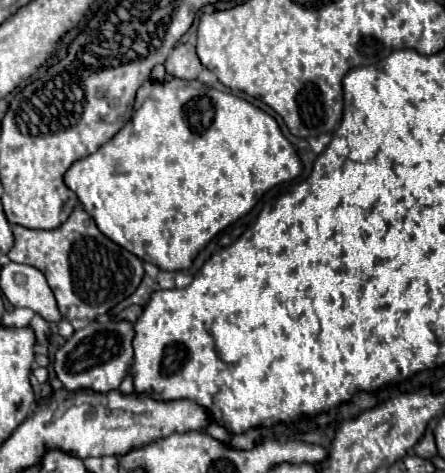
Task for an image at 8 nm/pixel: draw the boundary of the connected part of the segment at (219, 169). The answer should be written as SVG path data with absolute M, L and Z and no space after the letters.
M172 78L168 82L144 82L136 96L138 96L136 98L138 106L136 106L132 118L122 128L122 132L118 132L98 152L90 154L90 156L86 156L82 160L76 160L68 168L68 172L64 174L64 182L78 196L79 202L84 206L84 210L94 218L96 226L100 228L100 232L104 236L108 236L112 242L116 242L118 246L126 248L128 252L136 254L140 260L152 262L152 264L160 266L160 270L188 270L192 266L196 254L216 236L220 235L222 230L225 230L225 228L229 227L239 218L248 214L256 206L256 202L270 188L274 188L274 186L278 186L282 182L290 182L290 180L294 180L302 172L300 158L298 158L296 150L292 148L292 144L280 132L280 126L276 124L276 120L270 114L266 114L264 110L252 106L250 102L246 102L246 100L242 100L242 98L230 94L230 92L220 92L220 90L208 88L208 86L204 86L204 84L196 82L196 80L188 82L188 80Z

